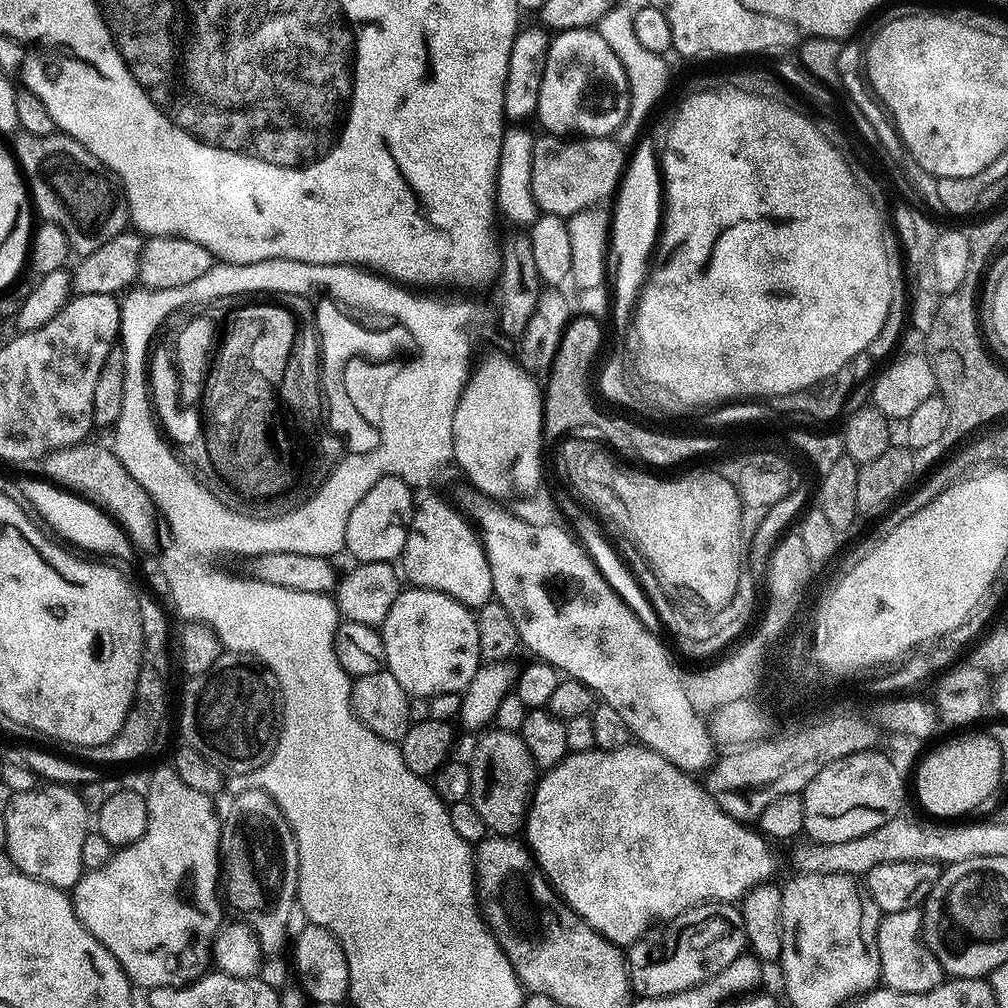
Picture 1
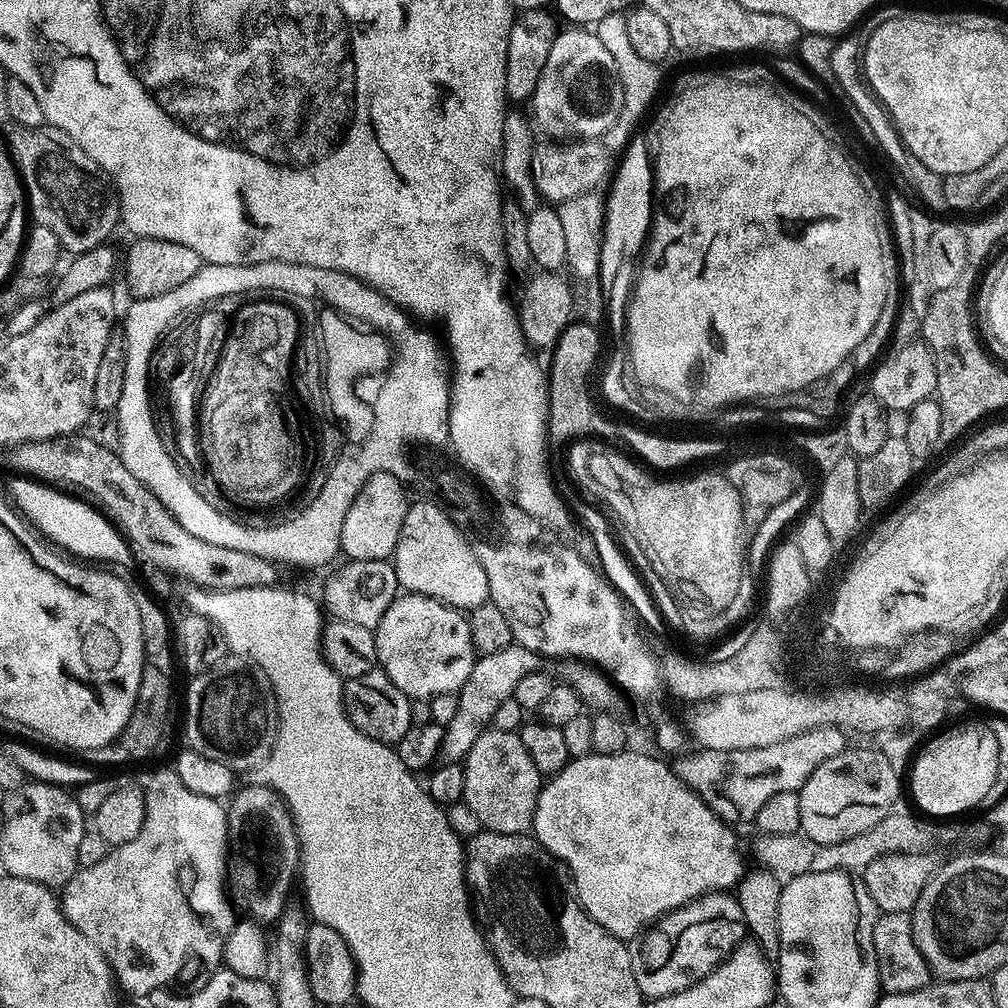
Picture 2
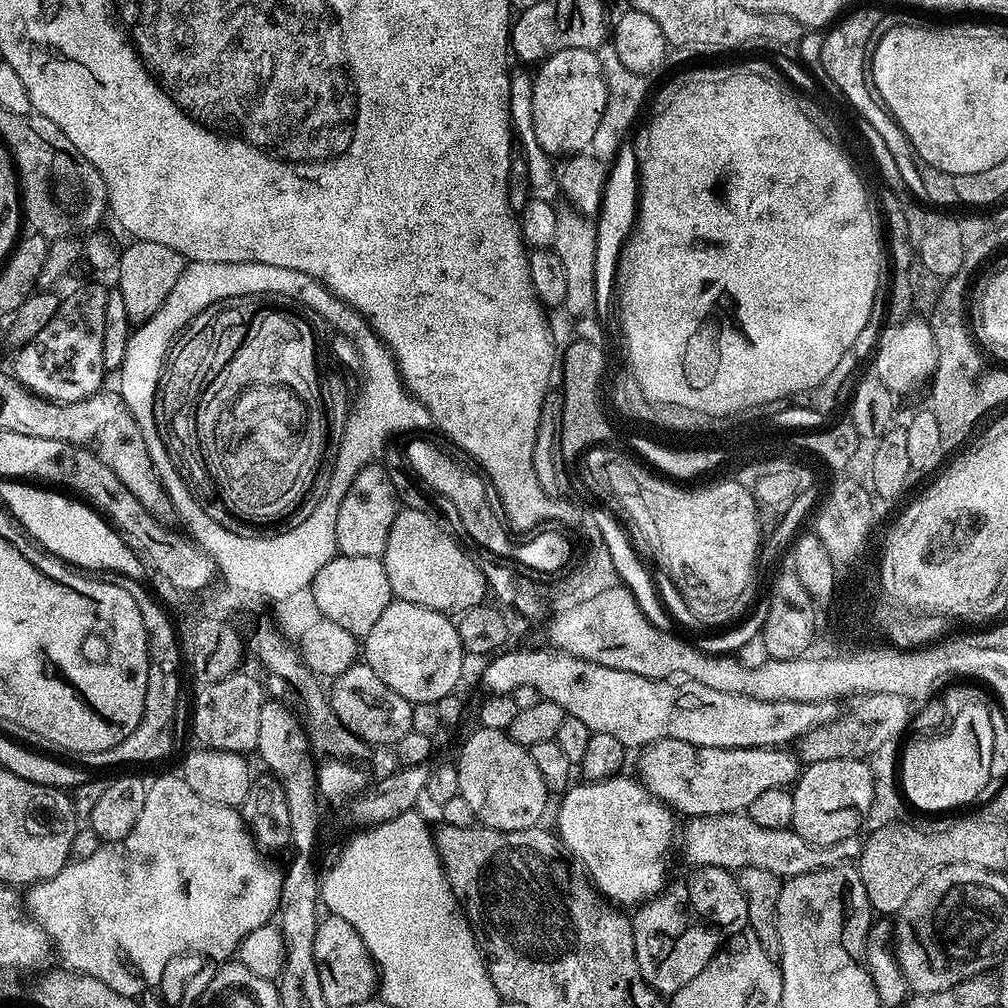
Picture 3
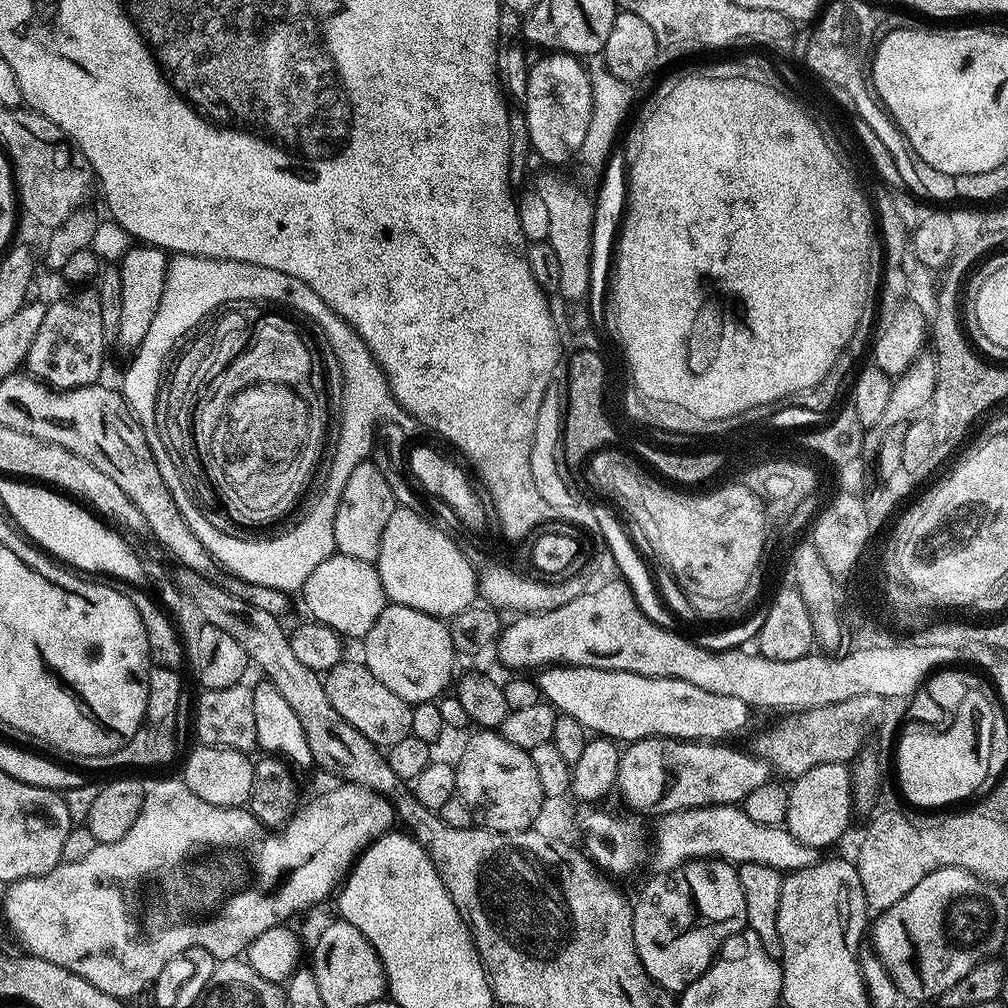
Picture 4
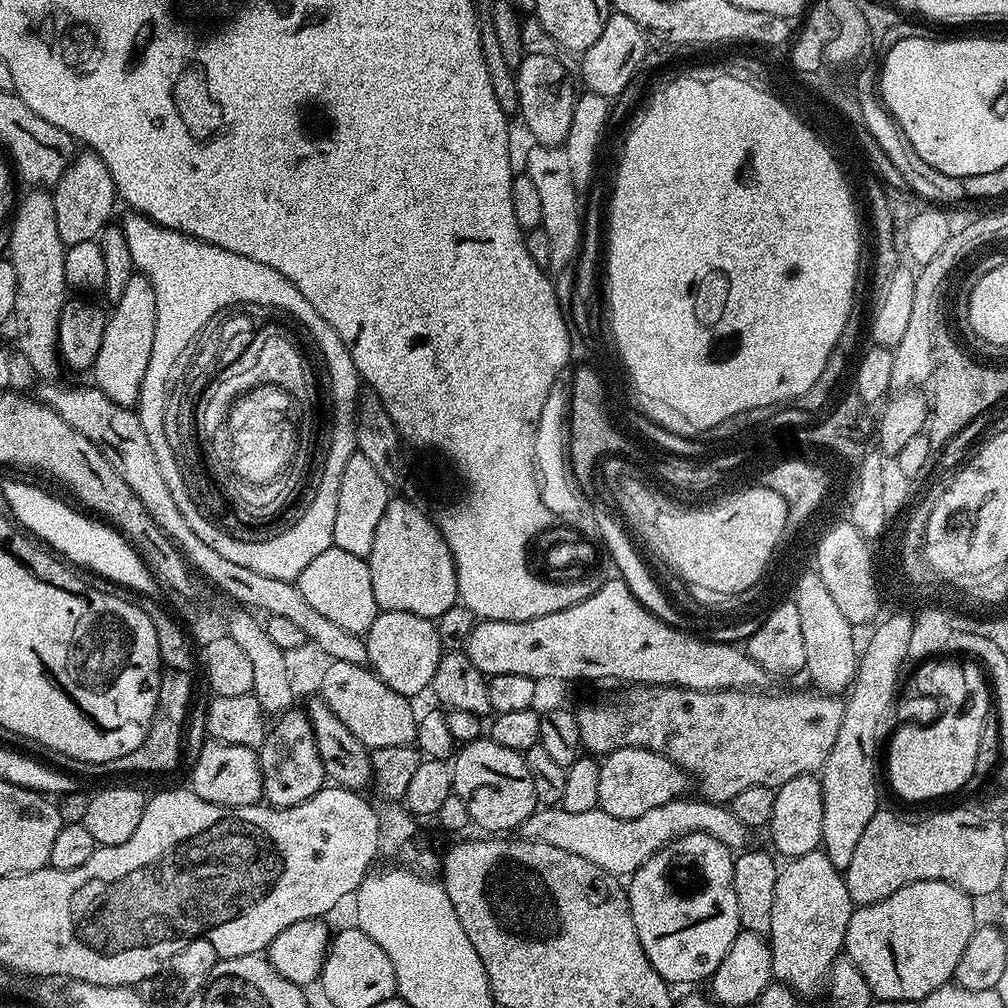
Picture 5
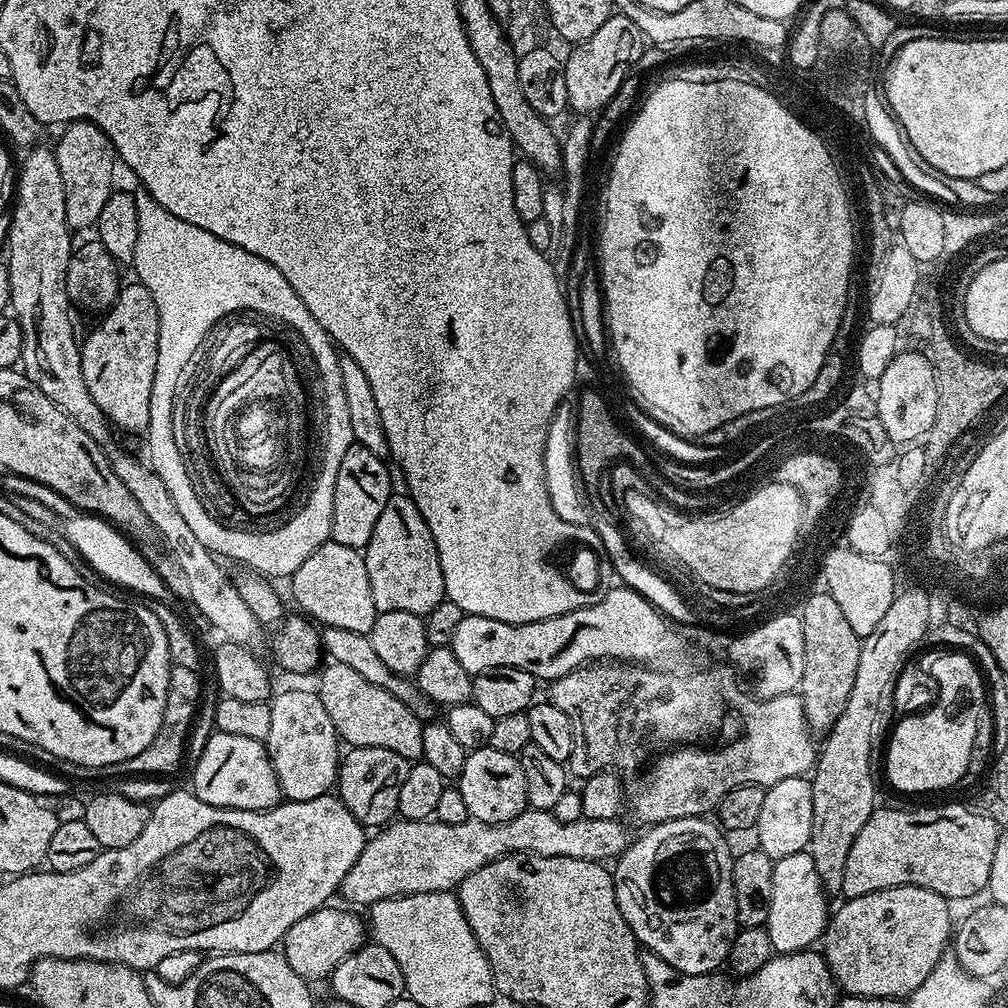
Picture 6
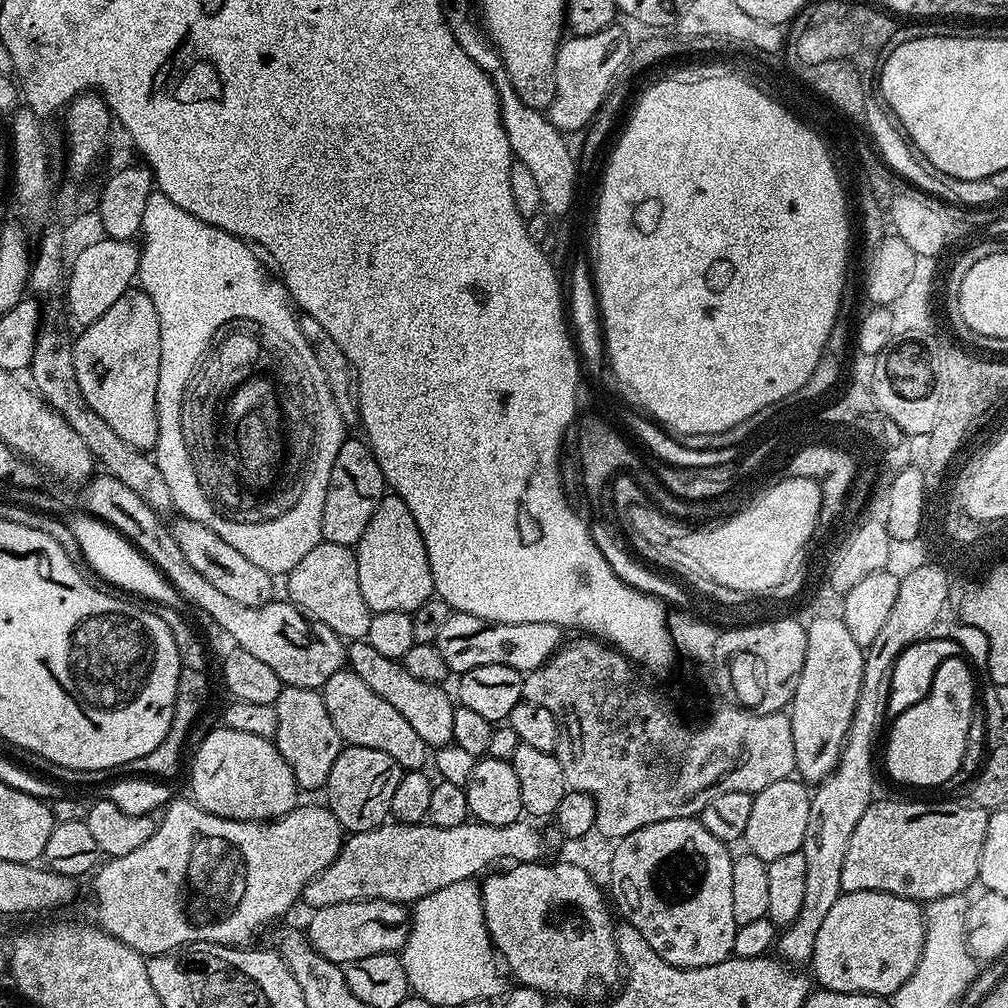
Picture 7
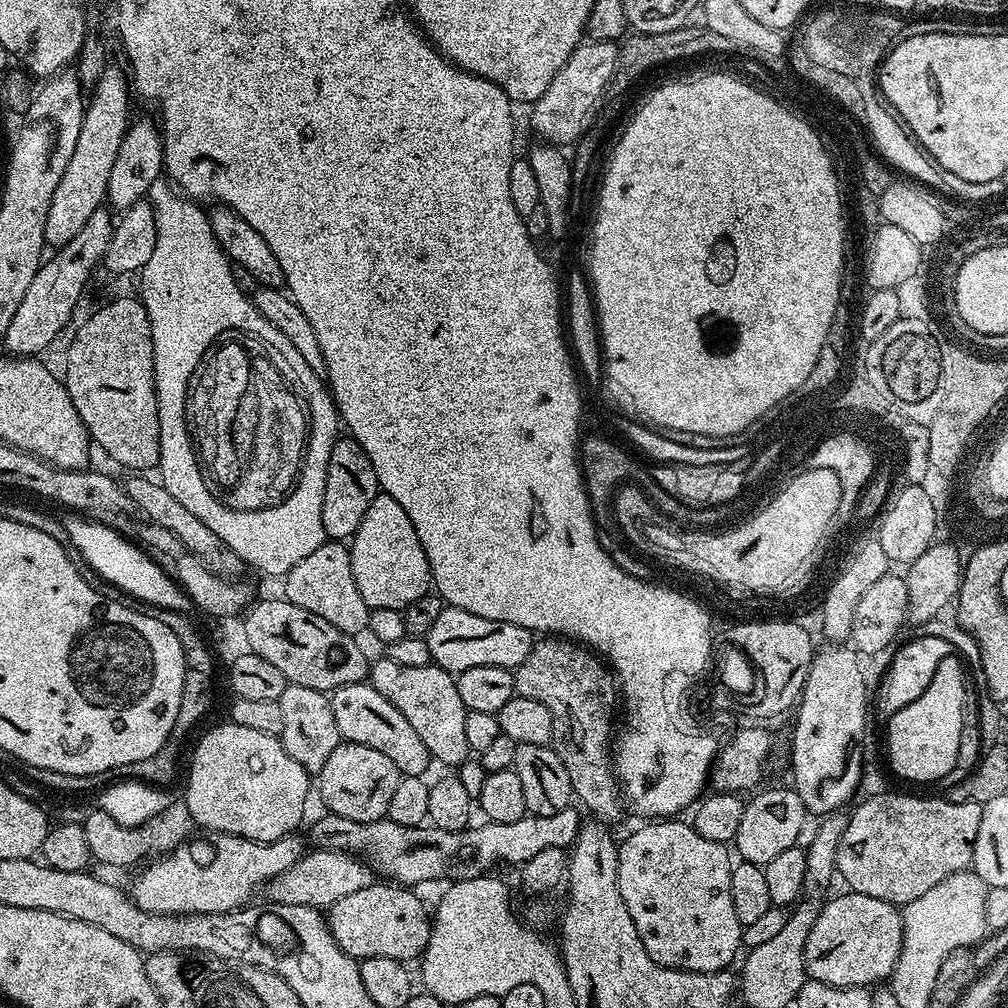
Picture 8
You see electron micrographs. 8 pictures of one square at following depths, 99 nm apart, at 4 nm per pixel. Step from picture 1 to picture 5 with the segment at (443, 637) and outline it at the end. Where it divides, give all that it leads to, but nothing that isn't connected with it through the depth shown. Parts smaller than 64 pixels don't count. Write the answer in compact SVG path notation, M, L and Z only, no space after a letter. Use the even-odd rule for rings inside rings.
M381 611L376 617L374 626L366 634L368 645L368 664L377 676L380 676L398 694L416 698L420 691L427 689L434 678L434 670L438 670L438 662L442 655L440 639L436 633L435 623L429 617L410 614L409 612Z

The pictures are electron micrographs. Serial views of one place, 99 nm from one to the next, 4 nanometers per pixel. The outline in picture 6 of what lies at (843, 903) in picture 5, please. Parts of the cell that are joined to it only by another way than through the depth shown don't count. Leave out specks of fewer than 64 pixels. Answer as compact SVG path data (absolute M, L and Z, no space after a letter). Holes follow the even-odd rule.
M807 850L798 854L786 854L786 858L775 861L770 914L768 915L768 937L772 951L776 954L802 952L813 947L821 939L830 919L829 893L818 878L814 858Z

